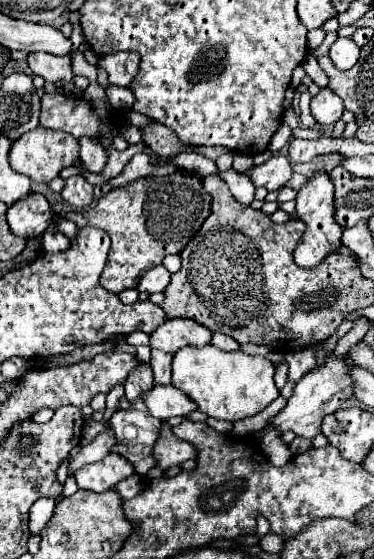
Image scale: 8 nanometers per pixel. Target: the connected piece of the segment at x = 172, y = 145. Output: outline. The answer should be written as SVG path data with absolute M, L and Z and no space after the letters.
M158 122L146 124L142 128L142 138L158 156L174 156L176 152L184 150L184 144L174 136L174 132L170 132L166 126Z

